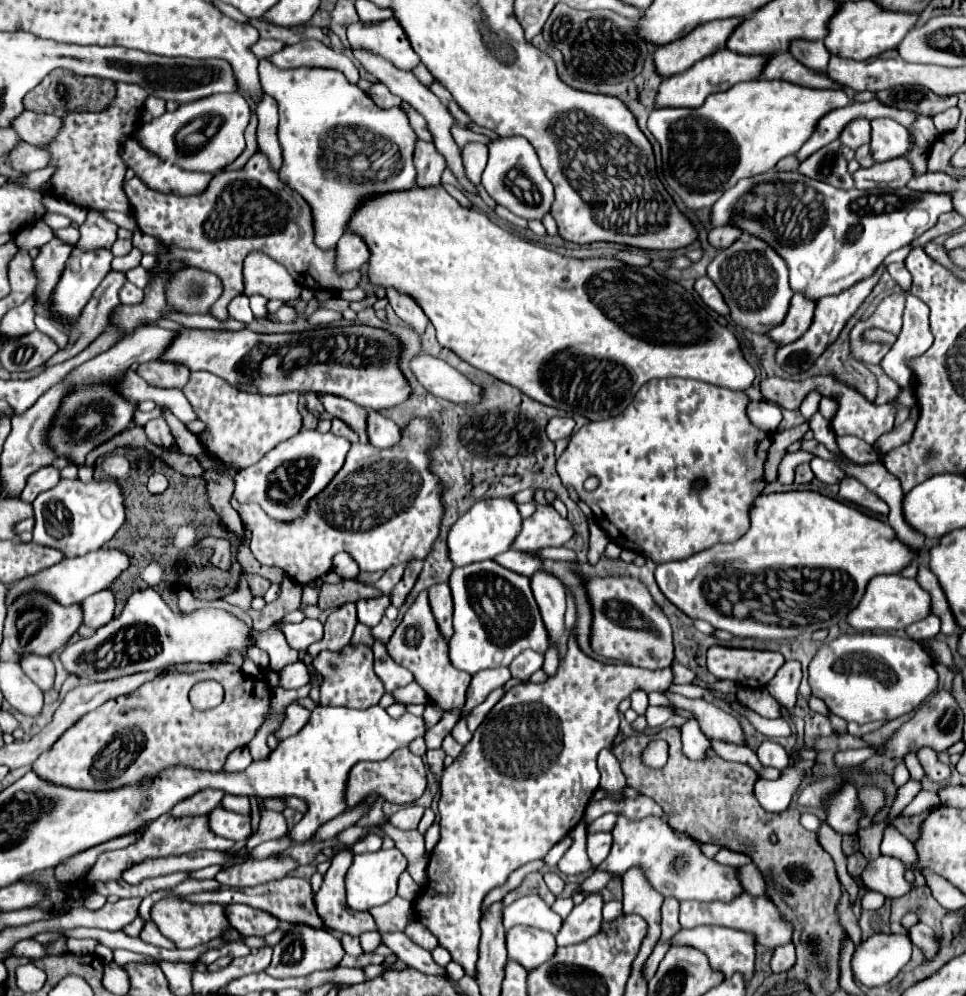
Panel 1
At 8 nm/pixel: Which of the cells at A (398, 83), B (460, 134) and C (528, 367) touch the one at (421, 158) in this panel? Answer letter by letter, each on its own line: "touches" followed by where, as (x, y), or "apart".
A: touches (440, 153)
B: apart
C: touches (428, 186)

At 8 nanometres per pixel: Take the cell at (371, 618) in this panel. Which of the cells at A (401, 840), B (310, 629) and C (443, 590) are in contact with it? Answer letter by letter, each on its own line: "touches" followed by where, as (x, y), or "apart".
A: apart
B: apart
C: apart

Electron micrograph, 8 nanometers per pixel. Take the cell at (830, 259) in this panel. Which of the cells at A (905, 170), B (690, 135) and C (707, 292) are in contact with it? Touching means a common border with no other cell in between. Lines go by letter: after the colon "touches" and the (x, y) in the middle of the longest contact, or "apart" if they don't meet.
A: touches (880, 186)
B: touches (737, 182)
C: apart

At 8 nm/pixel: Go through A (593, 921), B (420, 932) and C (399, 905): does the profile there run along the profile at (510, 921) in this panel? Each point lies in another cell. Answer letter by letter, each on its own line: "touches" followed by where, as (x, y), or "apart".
A: touches (561, 926)
B: apart
C: apart

